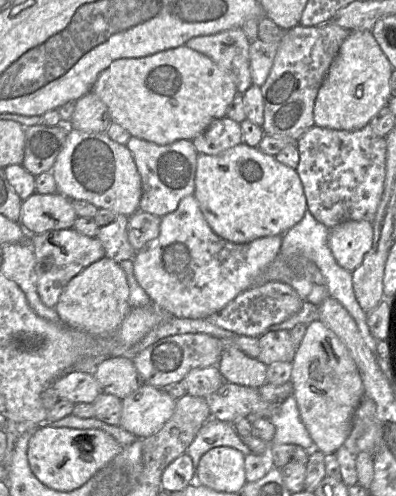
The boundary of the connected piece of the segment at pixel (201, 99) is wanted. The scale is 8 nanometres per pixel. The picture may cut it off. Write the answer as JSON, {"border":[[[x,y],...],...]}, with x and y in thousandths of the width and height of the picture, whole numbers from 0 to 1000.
{"border":[[[467,91],[364,117],[293,121],[250,151],[230,185],[270,214],[283,248],[311,256],[333,276],[396,292],[485,284],[540,242],[571,236],[581,210],[604,188],[573,145],[528,115]]]}

